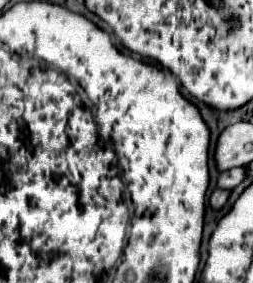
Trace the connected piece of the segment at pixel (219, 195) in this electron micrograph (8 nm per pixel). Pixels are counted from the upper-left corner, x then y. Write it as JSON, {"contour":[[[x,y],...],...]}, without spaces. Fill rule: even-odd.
{"contour":[[[215,189],[209,197],[209,205],[211,209],[221,209],[225,203],[227,203],[227,197],[229,197],[229,191],[225,189]]]}

